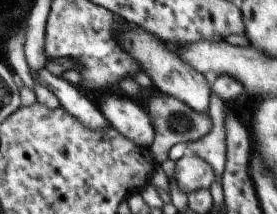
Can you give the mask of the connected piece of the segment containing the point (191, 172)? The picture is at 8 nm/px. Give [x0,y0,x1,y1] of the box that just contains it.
[175,151,215,192]

